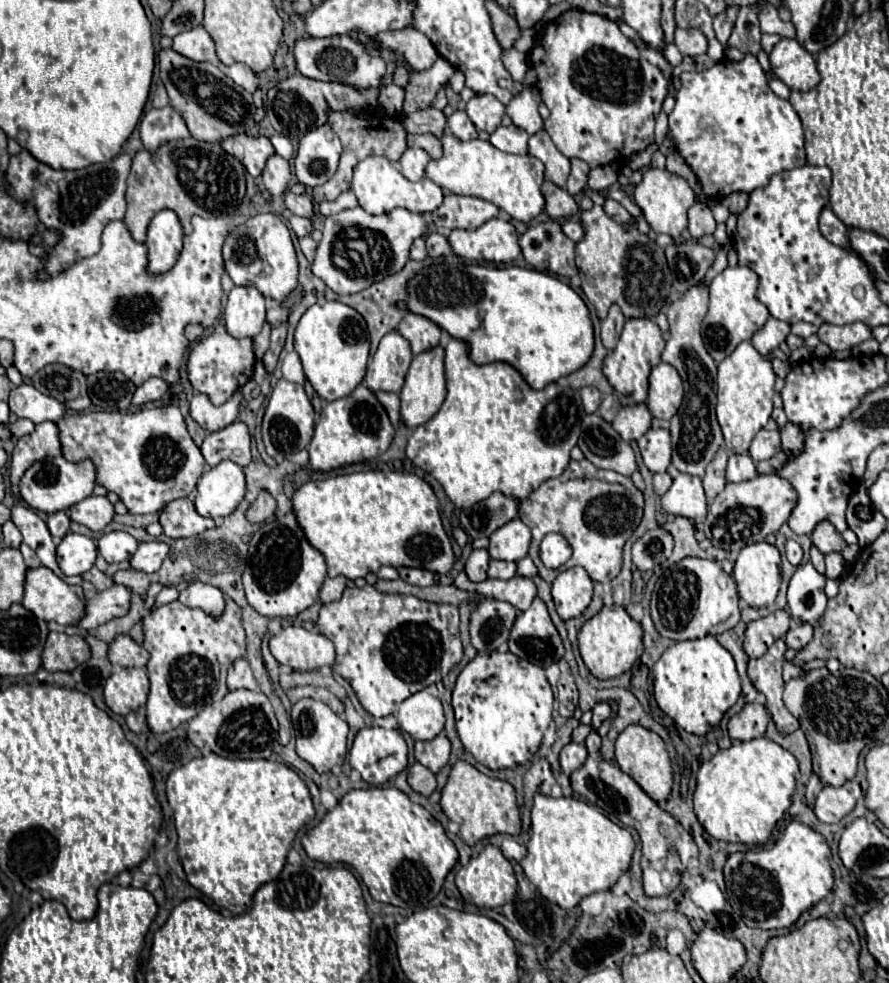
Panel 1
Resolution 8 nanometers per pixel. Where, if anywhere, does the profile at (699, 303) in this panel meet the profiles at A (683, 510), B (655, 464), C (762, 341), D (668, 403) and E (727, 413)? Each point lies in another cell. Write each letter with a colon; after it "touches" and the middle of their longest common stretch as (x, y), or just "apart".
A: touches (689, 475)
B: touches (670, 446)
C: apart
D: touches (682, 384)
E: touches (715, 407)

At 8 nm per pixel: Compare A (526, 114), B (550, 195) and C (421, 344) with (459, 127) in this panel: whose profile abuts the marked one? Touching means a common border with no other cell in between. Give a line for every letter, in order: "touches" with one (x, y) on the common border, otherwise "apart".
A: apart
B: apart
C: apart

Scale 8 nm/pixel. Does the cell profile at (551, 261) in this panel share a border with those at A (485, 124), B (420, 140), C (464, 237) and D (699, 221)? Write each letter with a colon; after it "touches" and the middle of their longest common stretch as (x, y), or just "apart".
A: apart
B: apart
C: touches (519, 244)
D: apart

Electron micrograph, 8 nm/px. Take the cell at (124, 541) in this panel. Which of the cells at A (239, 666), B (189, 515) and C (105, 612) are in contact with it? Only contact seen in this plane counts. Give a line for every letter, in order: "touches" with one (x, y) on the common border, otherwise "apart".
A: apart
B: apart
C: apart

